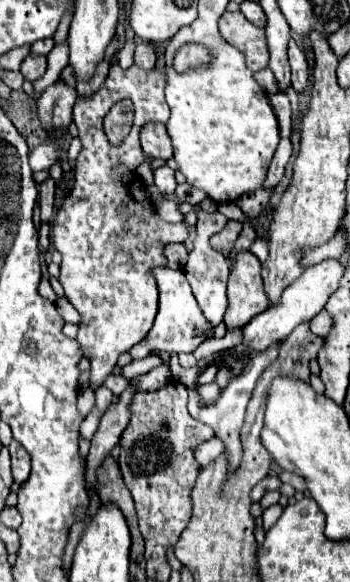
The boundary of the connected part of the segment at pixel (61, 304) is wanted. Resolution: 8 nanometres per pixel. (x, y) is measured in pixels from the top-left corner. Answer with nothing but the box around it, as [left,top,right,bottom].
[55,298,79,324]

